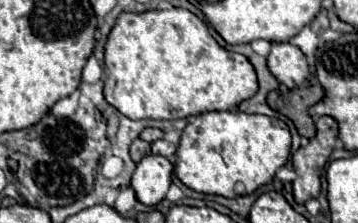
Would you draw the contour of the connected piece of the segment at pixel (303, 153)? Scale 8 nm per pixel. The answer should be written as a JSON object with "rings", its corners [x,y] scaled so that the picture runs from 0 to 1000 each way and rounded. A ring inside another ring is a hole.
{"rings":[[[891,525],[880,570],[885,596],[863,650],[818,686],[818,758],[830,776],[830,803],[818,812],[818,883],[830,910],[852,910],[891,874],[897,749],[913,731],[941,623],[941,552],[925,525]]]}

